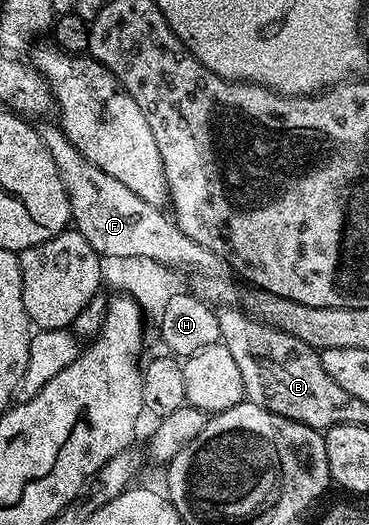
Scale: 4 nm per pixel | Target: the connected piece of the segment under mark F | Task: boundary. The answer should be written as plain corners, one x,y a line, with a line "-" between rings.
41,124
39,130
42,143
46,143
68,192
72,208
71,224
96,253
100,256
142,255
177,271
196,269
192,271
202,277
229,276
230,270
222,255
210,251
210,247
202,247
202,243
194,243
194,239
182,232
164,209
146,203
146,199
138,199
130,187
118,183
114,175
106,175
102,167
90,163
90,159
86,159
82,151
70,143
59,124

